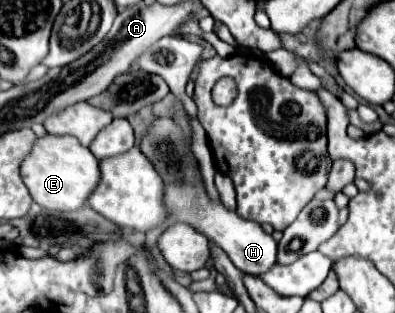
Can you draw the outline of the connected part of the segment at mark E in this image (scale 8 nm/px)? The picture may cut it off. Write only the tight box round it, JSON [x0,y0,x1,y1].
[20,135,100,211]

